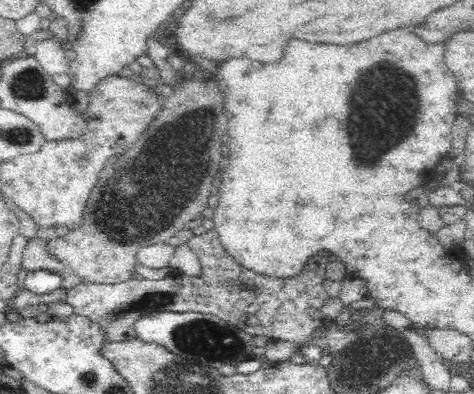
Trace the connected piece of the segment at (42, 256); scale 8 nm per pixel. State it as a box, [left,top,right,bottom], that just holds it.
[19,237,68,279]

